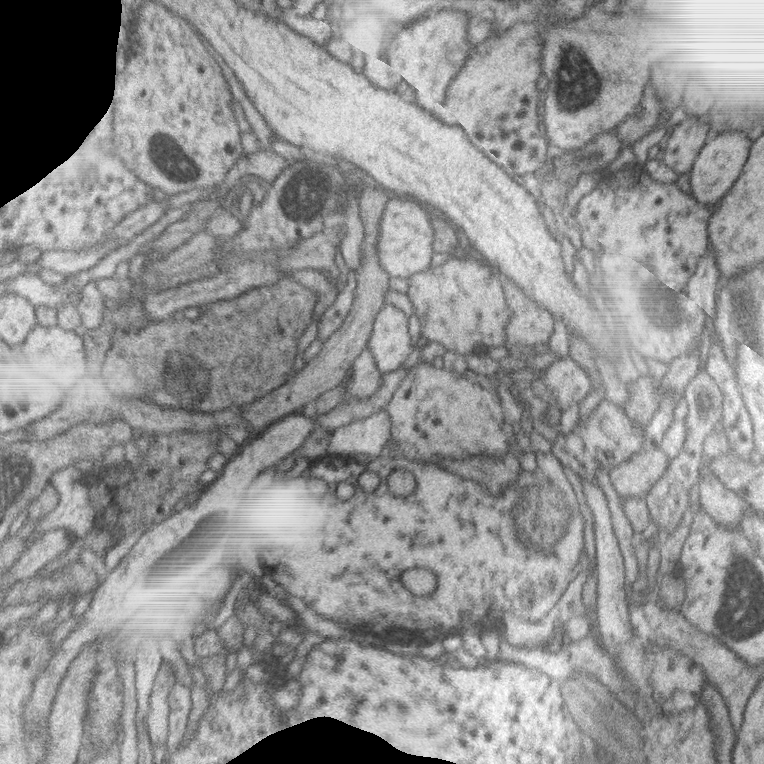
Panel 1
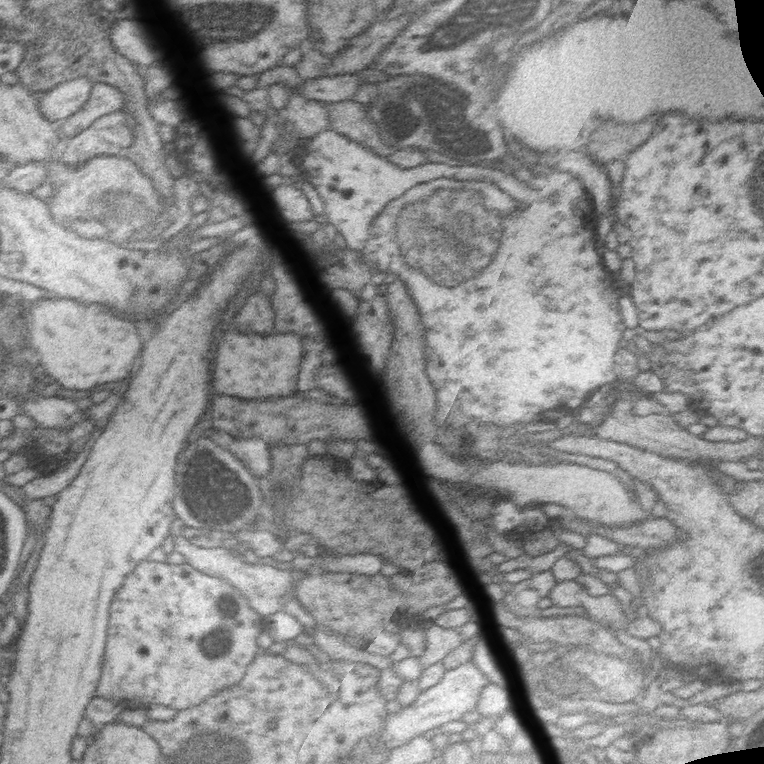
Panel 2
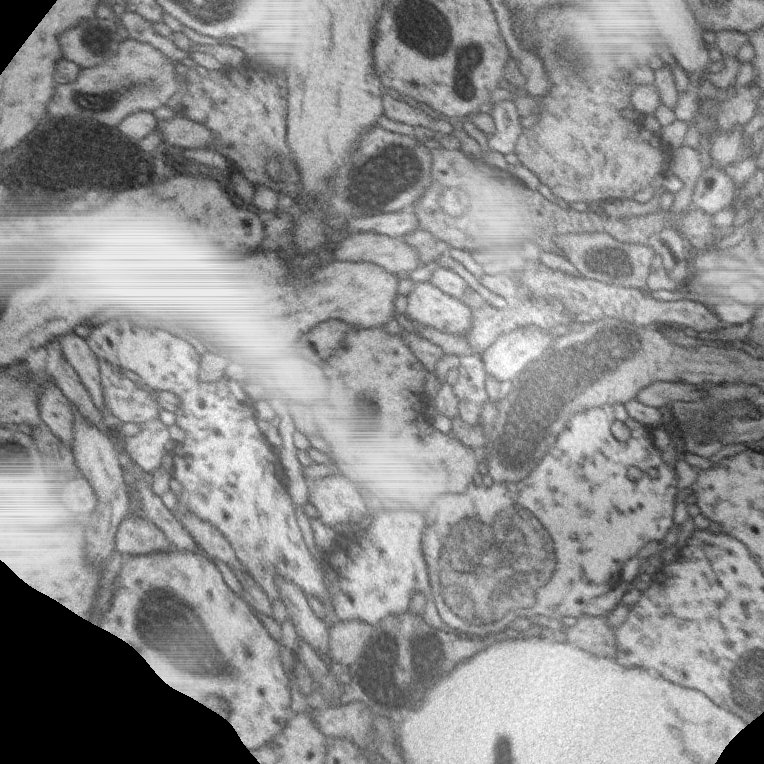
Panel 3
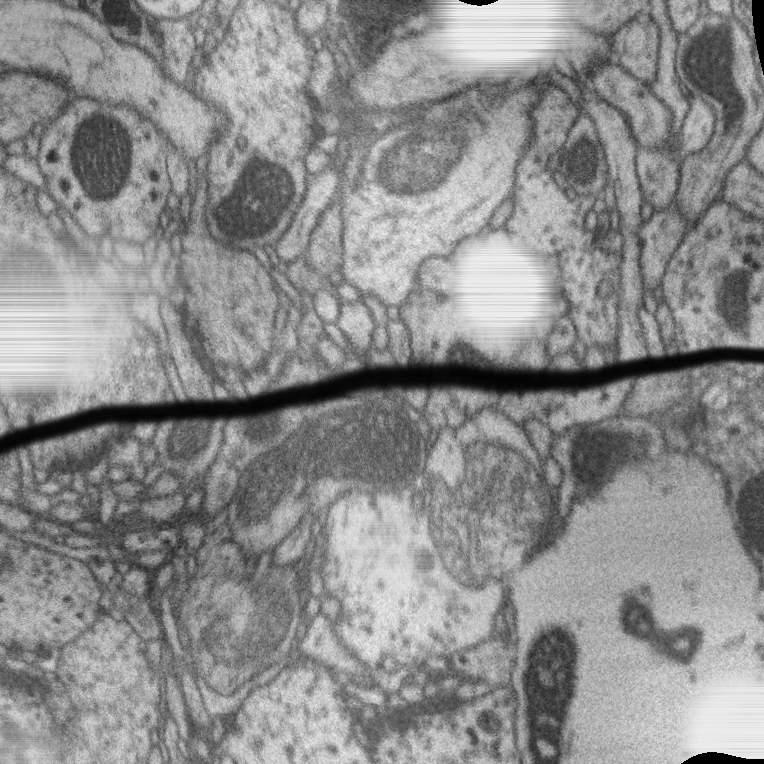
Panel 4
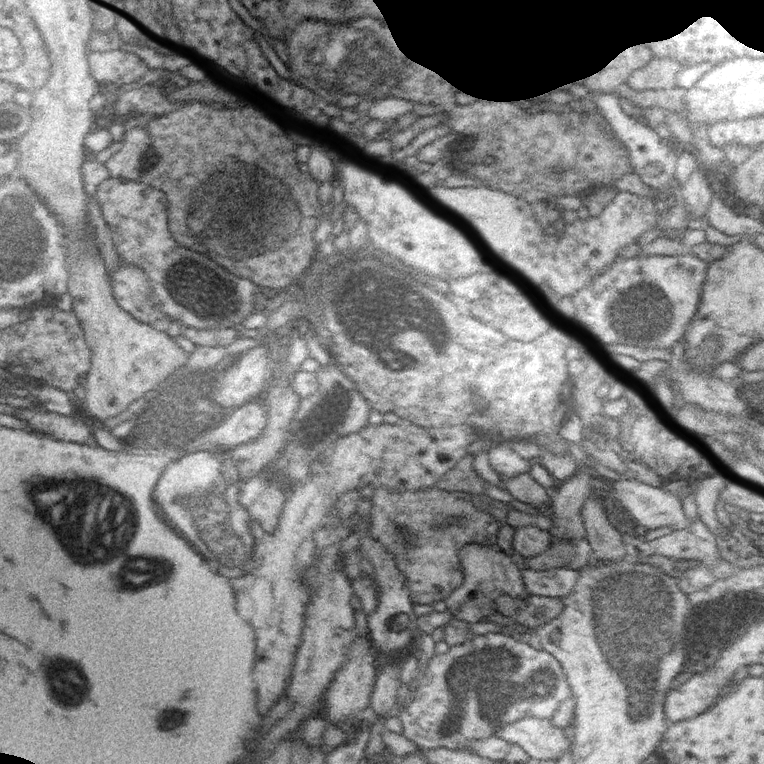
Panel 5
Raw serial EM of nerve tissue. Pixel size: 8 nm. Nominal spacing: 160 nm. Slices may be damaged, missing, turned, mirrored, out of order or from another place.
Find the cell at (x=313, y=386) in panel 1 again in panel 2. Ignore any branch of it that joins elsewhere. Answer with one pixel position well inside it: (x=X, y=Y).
(x=281, y=420)

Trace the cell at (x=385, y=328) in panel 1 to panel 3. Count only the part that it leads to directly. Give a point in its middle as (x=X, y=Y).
(x=426, y=304)

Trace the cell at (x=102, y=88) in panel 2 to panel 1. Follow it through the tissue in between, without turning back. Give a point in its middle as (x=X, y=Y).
(x=688, y=141)

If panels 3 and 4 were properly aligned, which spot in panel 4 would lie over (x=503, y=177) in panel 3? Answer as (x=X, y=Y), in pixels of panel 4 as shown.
(x=182, y=332)

